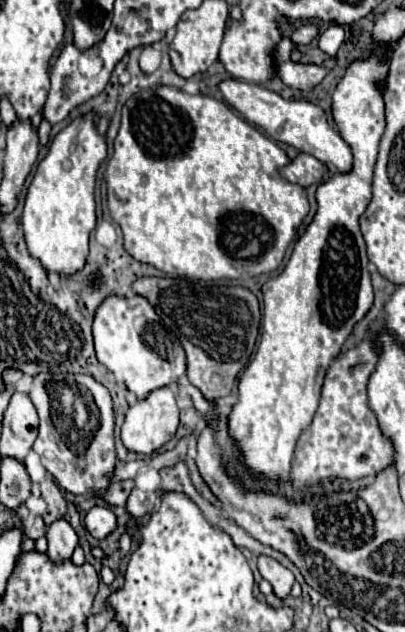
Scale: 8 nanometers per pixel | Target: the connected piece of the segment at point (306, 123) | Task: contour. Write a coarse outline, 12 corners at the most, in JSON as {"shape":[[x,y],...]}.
{"shape":[[240,79],[218,91],[272,139],[348,171],[352,151],[310,101]]}

